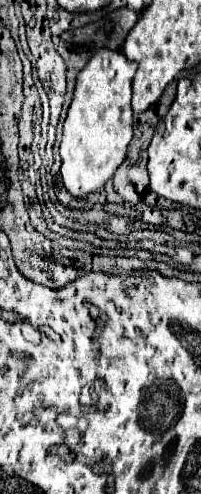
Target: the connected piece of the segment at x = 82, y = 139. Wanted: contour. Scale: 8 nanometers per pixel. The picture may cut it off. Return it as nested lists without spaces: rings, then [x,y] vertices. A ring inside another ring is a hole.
[[[100,48],[90,56],[88,64],[76,78],[74,96],[64,120],[64,134],[60,142],[60,176],[66,190],[76,198],[84,198],[102,188],[126,158],[126,148],[132,140],[130,94],[134,74],[136,64],[126,60],[122,52]]]

